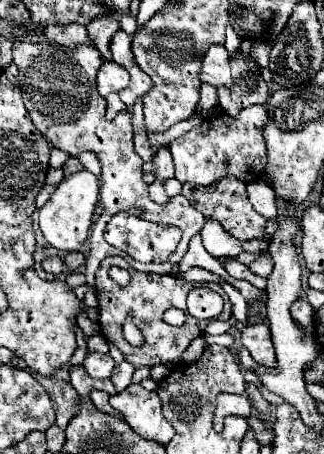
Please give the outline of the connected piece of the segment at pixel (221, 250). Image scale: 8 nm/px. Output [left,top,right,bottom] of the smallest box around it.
[201,219,269,257]

